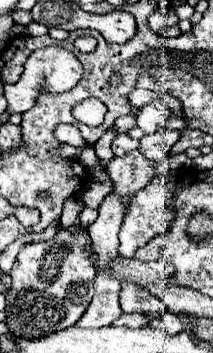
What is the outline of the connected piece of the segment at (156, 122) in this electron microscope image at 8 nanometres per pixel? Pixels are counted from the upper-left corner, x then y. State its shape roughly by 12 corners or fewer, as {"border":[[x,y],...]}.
{"border":[[161,100],[145,104],[137,126],[147,134],[157,132],[169,110],[159,108]]}

